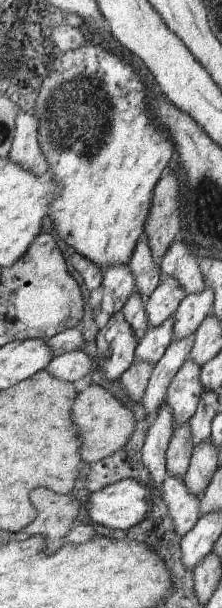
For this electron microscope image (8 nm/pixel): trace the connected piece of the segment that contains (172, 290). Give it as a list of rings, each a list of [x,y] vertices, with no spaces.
[[[168,277],[164,283],[160,283],[152,291],[152,295],[148,297],[148,301],[145,304],[149,327],[158,327],[168,317],[173,317],[185,295],[180,281],[174,279],[174,277]]]

